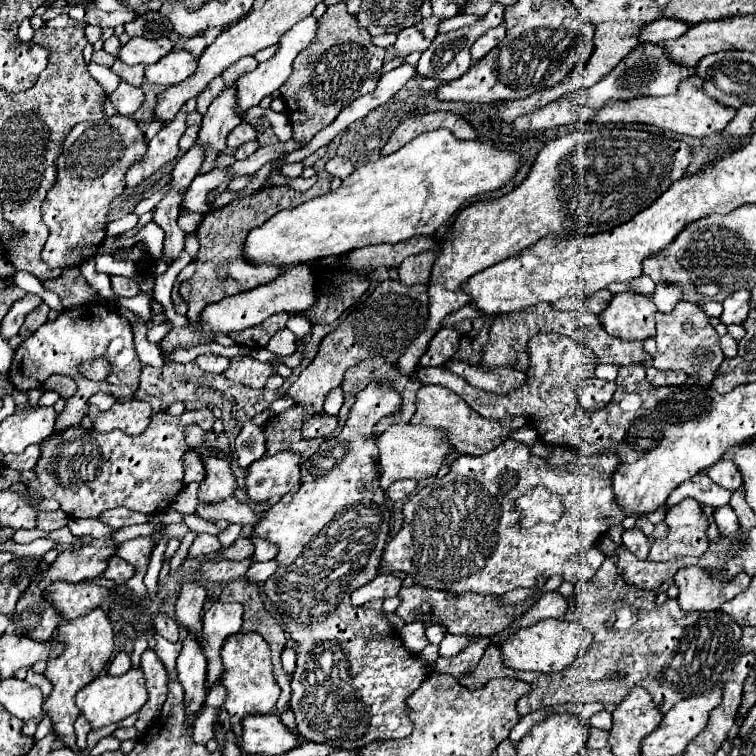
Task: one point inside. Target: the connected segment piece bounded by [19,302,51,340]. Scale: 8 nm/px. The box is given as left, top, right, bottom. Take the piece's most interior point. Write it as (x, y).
(39, 316)

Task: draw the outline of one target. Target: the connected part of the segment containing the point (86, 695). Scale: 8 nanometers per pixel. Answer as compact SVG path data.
M131 668L123 676L107 676L107 674L97 676L91 684L87 684L83 690L77 692L77 708L91 724L91 730L97 730L97 728L115 724L115 722L139 712L141 706L147 702L147 698L149 696L147 696L143 672Z

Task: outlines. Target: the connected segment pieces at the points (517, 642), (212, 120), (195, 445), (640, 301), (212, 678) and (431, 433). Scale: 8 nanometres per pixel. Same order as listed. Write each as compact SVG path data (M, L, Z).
M545 618L529 628L521 628L517 634L501 644L503 664L513 670L533 670L533 672L559 672L573 662L573 658L591 644L591 634L581 624Z
M235 84L227 86L221 96L217 96L207 114L203 116L201 124L201 134L199 140L201 144L209 146L207 160L201 166L201 174L207 174L213 170L213 160L219 156L219 152L225 148L225 136L241 122L237 116L237 96L235 96Z
M197 424L185 428L185 442L189 450L201 456L205 466L205 478L199 484L199 500L217 502L231 496L237 488L237 482L231 472L231 450L227 434L215 434L215 430L203 430Z
M619 292L599 314L601 326L621 340L645 340L655 336L657 306L649 294Z
M213 602L203 618L203 636L205 636L205 656L209 670L209 688L219 682L223 664L219 650L227 636L241 630L241 604L223 604Z
M389 426L379 438L379 468L381 468L381 488L387 490L387 486L401 478L413 478L413 480L425 480L433 474L437 474L441 460L451 450L449 444L445 444L445 436L439 428L429 426Z

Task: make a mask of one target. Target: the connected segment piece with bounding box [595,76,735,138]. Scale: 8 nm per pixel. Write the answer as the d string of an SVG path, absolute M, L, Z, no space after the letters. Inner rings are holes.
M691 76L679 82L675 94L659 96L659 98L639 96L633 100L609 100L601 110L597 110L595 116L597 120L601 120L601 124L605 122L645 122L645 124L655 124L665 130L679 132L679 134L703 138L713 132L721 132L729 124L729 118L735 116L735 112L733 108L725 108L717 104L715 100L709 100L709 96L701 92L701 80Z

